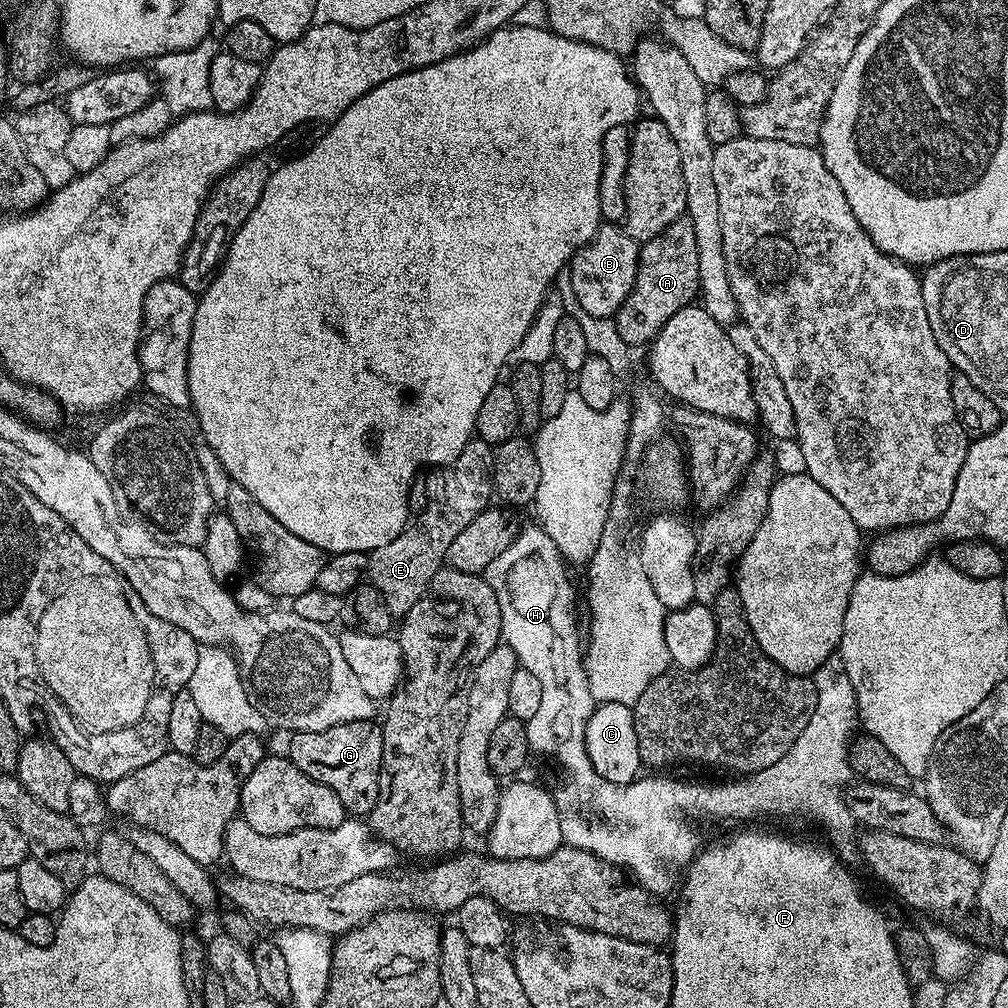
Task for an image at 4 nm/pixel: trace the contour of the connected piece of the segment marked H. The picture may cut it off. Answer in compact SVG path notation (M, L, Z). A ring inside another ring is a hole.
M533 526L533 528L521 527L514 539L510 542L510 546L506 548L504 553L498 557L494 562L490 562L488 571L486 573L486 579L490 590L494 590L494 594L498 598L498 606L500 607L500 634L503 643L510 650L514 650L516 655L516 662L519 667L530 670L530 674L534 674L538 678L538 683L542 685L542 702L539 709L534 713L534 718L530 718L526 721L528 725L528 747L533 753L541 752L544 756L553 756L570 775L576 776L572 780L572 784L564 784L558 790L555 789L554 795L556 797L556 805L559 808L560 821L562 822L562 832L564 838L564 844L570 848L581 848L587 852L592 852L599 860L605 860L606 863L611 864L621 870L627 870L633 872L635 883L644 888L647 892L652 893L657 898L667 897L667 892L672 888L672 867L676 864L676 859L679 856L685 856L685 858L691 858L696 855L698 851L698 845L696 845L696 832L692 829L692 824L688 821L687 816L710 816L712 818L720 818L726 820L728 818L732 820L750 820L754 816L788 816L791 812L797 812L800 816L813 816L814 819L820 823L825 824L828 827L828 836L833 840L831 843L835 845L837 849L845 857L856 856L858 852L858 836L857 833L852 831L858 828L854 814L850 810L844 791L849 787L849 784L853 781L854 773L851 764L851 749L850 745L852 737L850 738L850 732L852 729L856 730L859 723L859 716L857 714L857 699L854 696L854 686L850 683L850 676L846 672L845 663L842 662L840 656L837 654L831 656L816 670L812 675L812 681L816 688L815 694L815 706L811 712L810 720L806 724L802 734L795 739L795 744L792 745L790 750L786 752L778 760L774 762L773 766L768 766L765 770L747 773L739 778L734 778L732 782L726 784L714 784L708 786L706 784L688 784L682 780L676 780L674 778L662 778L660 774L648 774L652 776L639 776L632 780L630 783L624 783L626 788L632 788L632 796L636 796L636 808L620 808L620 804L624 804L624 792L616 792L616 784L610 782L609 779L604 779L597 771L592 769L592 764L588 760L586 754L586 722L590 722L592 712L596 708L597 702L595 698L590 694L590 686L588 685L588 675L584 669L584 657L585 653L582 651L582 632L576 629L576 612L572 609L572 582L568 578L568 571L570 571L569 565L566 563L563 556L561 556L558 546L554 546L554 538L550 538L550 534L546 534L544 529L539 526ZM591 812L594 812L598 816L605 816L608 820L598 820L592 818Z

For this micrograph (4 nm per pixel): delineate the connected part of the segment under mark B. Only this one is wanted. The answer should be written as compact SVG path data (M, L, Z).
M608 222L601 223L600 229L594 234L594 238L588 244L576 249L575 256L570 261L570 273L572 272L572 292L580 303L580 312L586 316L611 316L626 302L630 290L636 285L638 274L638 258L640 257L640 244L630 234L626 234L623 227L616 228Z

